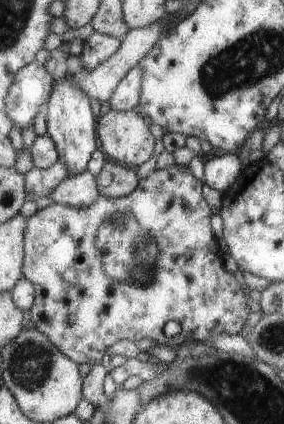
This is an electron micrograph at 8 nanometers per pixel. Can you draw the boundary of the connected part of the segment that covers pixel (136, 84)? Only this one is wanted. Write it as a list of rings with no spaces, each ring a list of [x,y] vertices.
[[[138,65],[129,69],[108,96],[110,108],[116,111],[131,111],[138,104],[142,80],[142,70]]]

